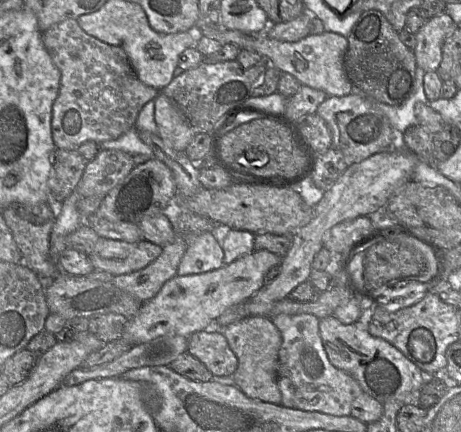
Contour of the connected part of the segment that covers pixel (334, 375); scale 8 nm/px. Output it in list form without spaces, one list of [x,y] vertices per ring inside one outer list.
[[[279,314],[271,317],[271,321],[282,338],[277,374],[281,405],[302,411],[350,416],[352,402],[363,390],[354,377],[330,362],[319,333],[320,319],[312,314]]]

